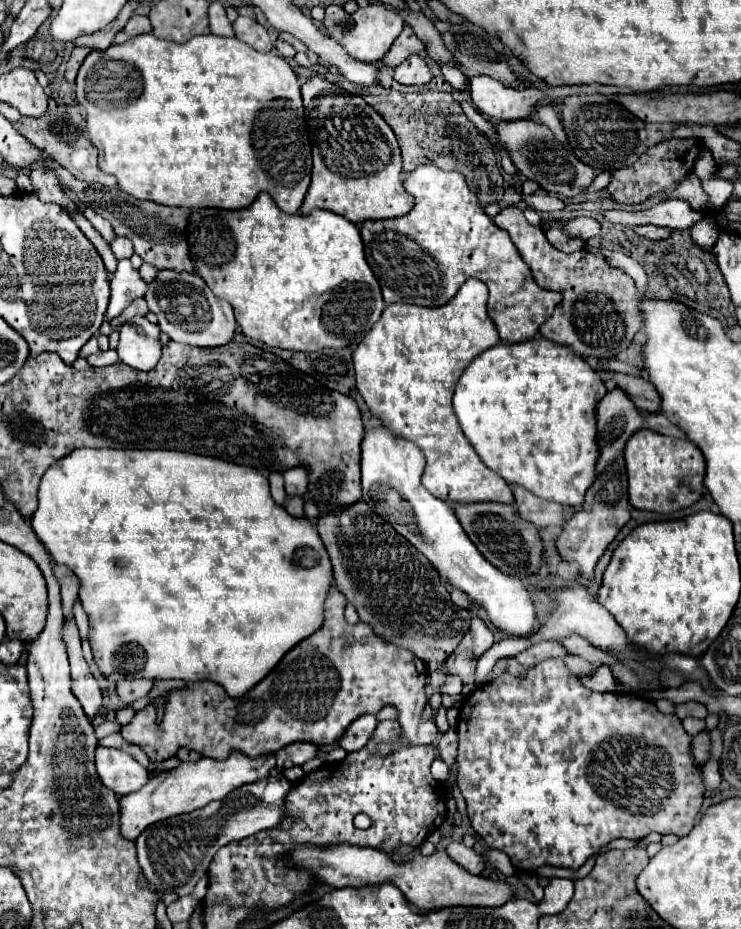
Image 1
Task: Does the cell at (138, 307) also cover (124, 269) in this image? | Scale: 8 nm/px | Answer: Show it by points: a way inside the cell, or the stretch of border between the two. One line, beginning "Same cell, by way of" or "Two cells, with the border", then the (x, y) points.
Two cells, with the border (110, 320), (117, 318), (135, 299), (144, 297)

